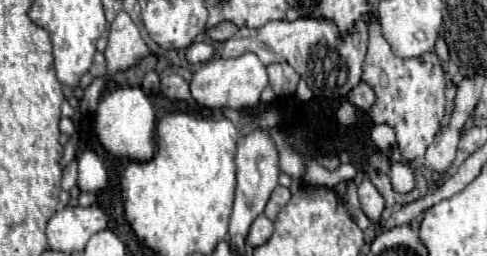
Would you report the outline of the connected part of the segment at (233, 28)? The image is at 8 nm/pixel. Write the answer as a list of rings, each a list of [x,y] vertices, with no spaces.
[[[220,22],[218,26],[206,30],[208,38],[216,40],[216,42],[226,42],[230,40],[230,36],[234,36],[234,32],[238,32],[238,26],[236,24],[230,24],[230,22]]]

